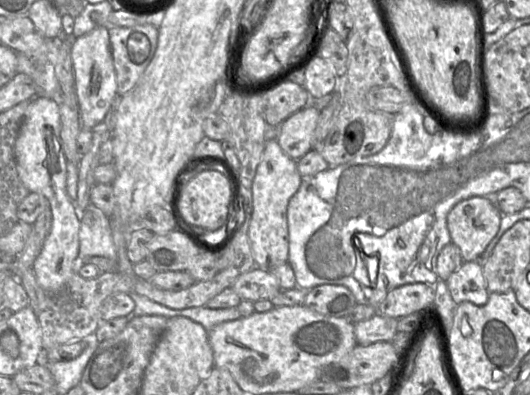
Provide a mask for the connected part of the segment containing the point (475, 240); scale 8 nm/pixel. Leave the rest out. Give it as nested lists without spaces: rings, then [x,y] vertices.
[[[471,197],[457,203],[448,213],[447,227],[451,242],[456,245],[464,261],[478,261],[490,241],[497,234],[502,213],[493,203],[492,197]]]

